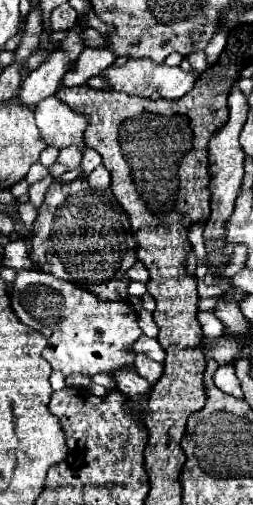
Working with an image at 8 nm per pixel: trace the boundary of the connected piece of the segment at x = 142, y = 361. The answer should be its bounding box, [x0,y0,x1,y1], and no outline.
[134,353,164,383]

